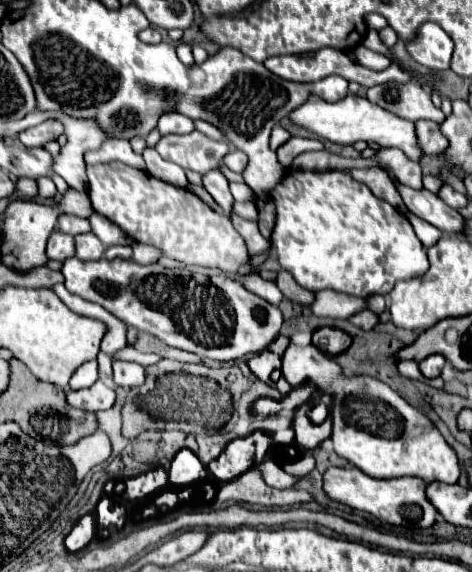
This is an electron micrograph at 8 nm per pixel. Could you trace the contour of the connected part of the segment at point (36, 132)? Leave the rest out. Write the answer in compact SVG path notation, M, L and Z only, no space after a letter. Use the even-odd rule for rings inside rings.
M49 119L49 121L45 121L45 123L37 125L37 127L31 127L31 129L21 131L21 133L19 133L19 139L21 139L21 143L25 143L27 147L43 147L43 143L57 139L61 133L63 133L61 123Z

